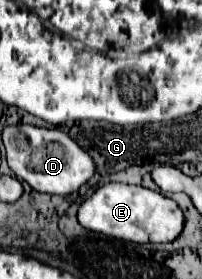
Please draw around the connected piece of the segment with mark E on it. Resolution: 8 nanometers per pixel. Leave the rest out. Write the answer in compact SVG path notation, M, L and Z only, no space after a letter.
M109 182L99 186L77 210L77 220L83 228L107 234L113 238L145 244L145 242L173 242L183 228L183 212L175 200L161 196L143 186L129 186Z

